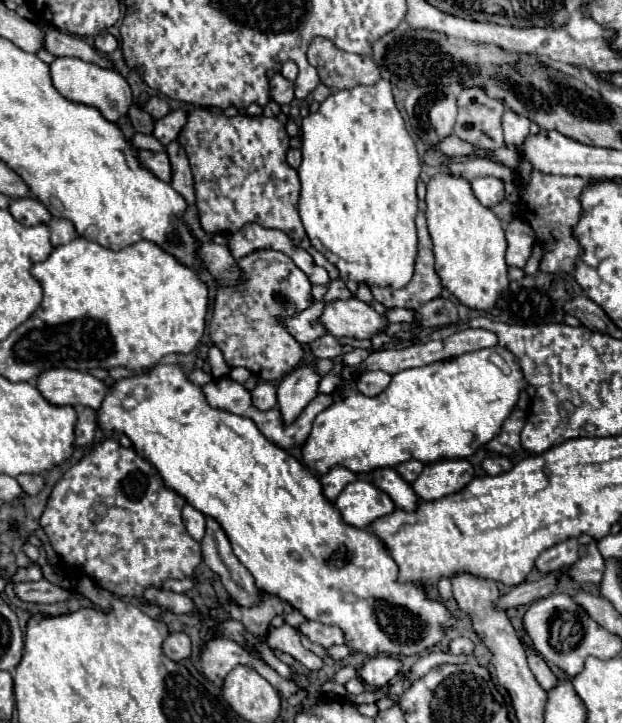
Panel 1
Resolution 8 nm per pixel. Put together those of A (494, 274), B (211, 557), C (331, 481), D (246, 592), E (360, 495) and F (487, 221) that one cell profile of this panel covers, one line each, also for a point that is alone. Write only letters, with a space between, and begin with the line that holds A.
A F
B D
C
E

